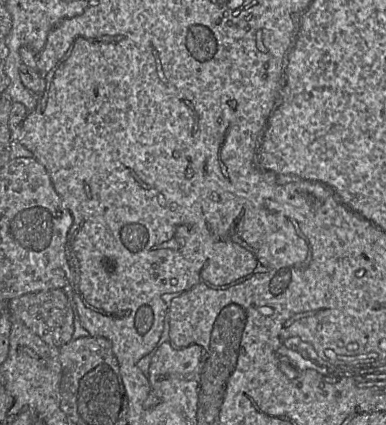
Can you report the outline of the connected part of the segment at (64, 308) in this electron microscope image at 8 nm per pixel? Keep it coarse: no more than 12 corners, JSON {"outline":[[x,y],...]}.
{"outline":[[63,289],[21,295],[6,308],[49,345],[73,339]]}

